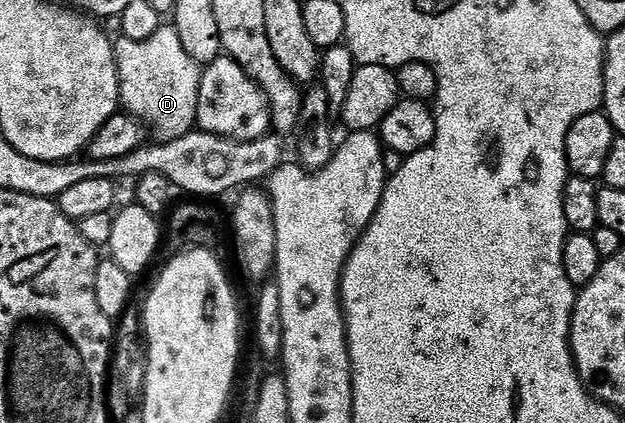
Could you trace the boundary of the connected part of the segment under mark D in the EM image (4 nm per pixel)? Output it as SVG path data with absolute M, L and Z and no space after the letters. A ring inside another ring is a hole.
M161 26L144 40L114 41L115 65L119 71L119 103L140 124L164 142L189 134L197 118L197 98L203 73L201 65L181 46L174 26Z

